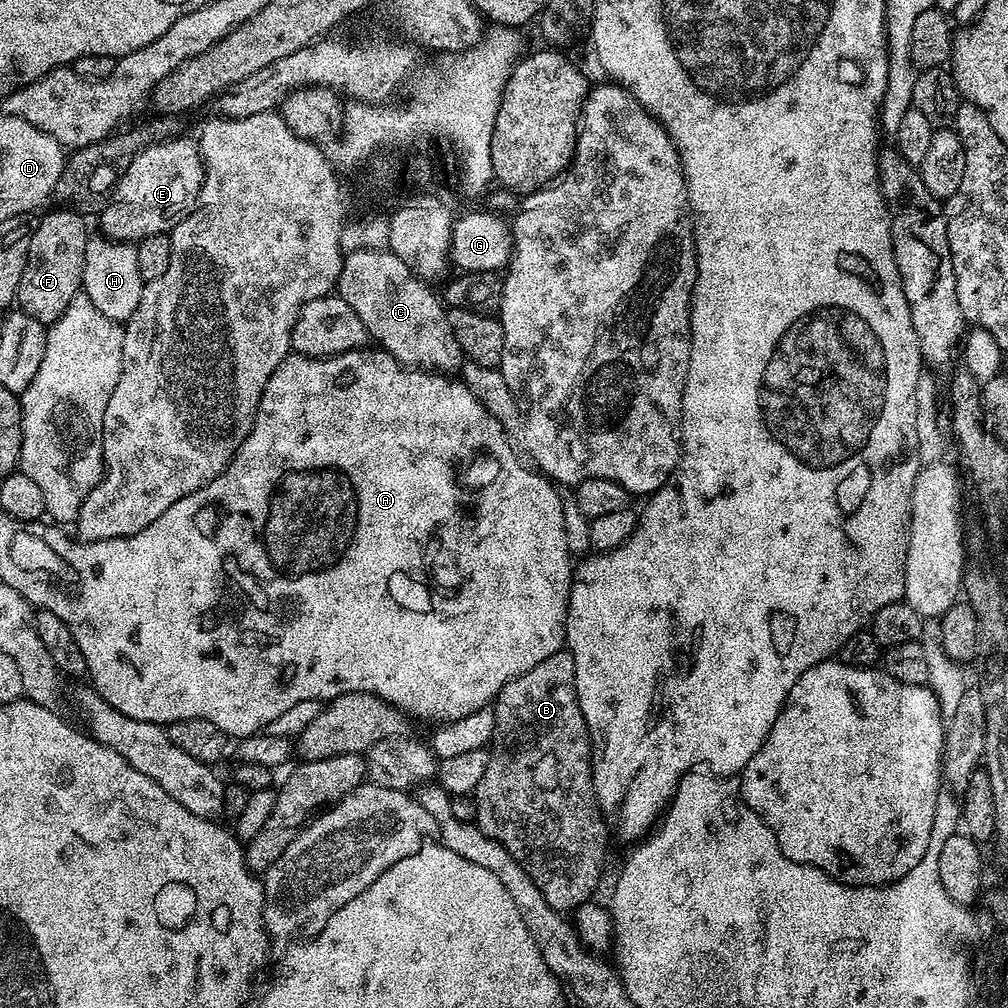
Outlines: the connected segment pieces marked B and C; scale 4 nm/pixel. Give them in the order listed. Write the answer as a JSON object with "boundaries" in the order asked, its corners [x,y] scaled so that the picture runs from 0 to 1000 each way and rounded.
{"boundaries":[[[[557,645],[498,681],[490,695],[490,728],[482,766],[470,787],[472,820],[492,832],[520,860],[542,895],[557,907],[588,892],[587,884],[599,865],[603,829],[605,833],[605,821],[591,798],[587,779],[587,734],[571,695],[570,664],[567,650]]],[[[355,247],[344,251],[333,286],[335,293],[353,309],[355,315],[359,315],[366,334],[398,361],[438,371],[457,368],[461,355],[454,339],[450,339],[438,295],[434,291],[432,294],[425,287],[428,285],[390,250]]]]}

